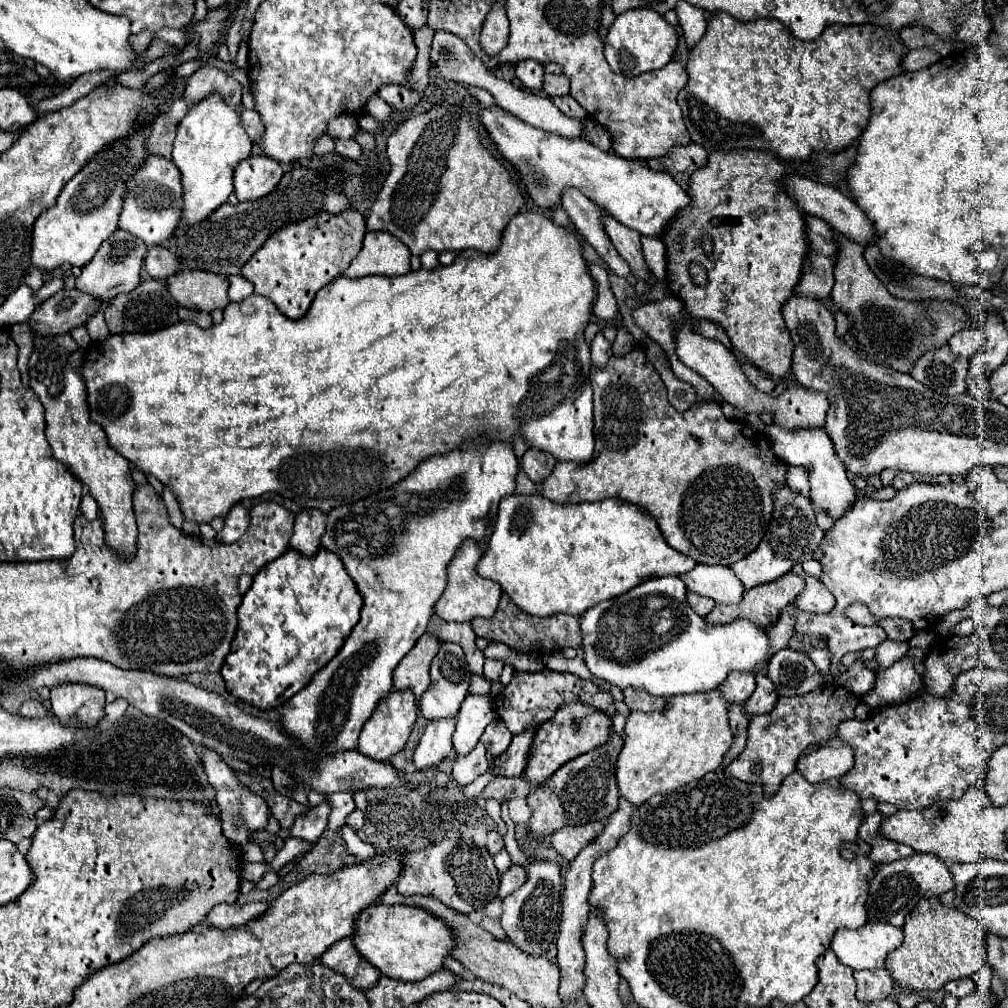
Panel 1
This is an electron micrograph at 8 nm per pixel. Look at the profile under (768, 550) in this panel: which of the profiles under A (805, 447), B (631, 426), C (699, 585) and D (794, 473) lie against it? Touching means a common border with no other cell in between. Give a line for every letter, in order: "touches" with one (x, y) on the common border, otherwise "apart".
A: touches (811, 503)
B: touches (766, 527)
C: touches (738, 577)
D: touches (796, 490)

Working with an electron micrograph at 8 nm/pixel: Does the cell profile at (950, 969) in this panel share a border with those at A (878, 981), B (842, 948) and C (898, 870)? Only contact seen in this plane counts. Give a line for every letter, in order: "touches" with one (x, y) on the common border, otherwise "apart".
A: touches (890, 977)
B: touches (895, 948)
C: touches (915, 906)

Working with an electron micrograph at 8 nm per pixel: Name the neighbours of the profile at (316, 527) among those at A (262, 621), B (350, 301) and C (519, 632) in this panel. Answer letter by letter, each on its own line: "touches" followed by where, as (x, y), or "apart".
A: touches (303, 554)
B: touches (316, 509)
C: apart

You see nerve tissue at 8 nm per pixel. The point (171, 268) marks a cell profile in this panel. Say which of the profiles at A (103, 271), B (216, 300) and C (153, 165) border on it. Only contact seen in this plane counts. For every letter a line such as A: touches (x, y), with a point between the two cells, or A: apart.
A: touches (144, 259)
B: touches (173, 274)
C: touches (157, 245)

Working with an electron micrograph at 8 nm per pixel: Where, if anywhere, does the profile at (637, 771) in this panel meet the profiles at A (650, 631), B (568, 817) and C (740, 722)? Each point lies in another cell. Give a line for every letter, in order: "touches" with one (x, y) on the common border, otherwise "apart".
A: touches (692, 693)
B: touches (615, 771)
C: touches (732, 737)

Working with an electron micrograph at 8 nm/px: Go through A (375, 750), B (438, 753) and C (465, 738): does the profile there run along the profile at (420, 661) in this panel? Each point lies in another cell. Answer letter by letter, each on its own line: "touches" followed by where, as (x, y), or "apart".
A: touches (408, 690)
B: apart
C: apart

